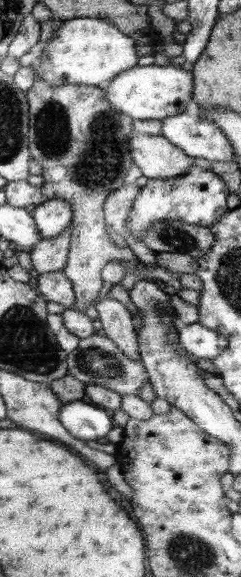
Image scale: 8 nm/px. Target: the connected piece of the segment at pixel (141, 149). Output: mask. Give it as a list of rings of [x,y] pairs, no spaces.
[[[134,131],[128,139],[128,150],[137,166],[149,179],[170,180],[185,176],[193,168],[193,158],[162,136]]]

